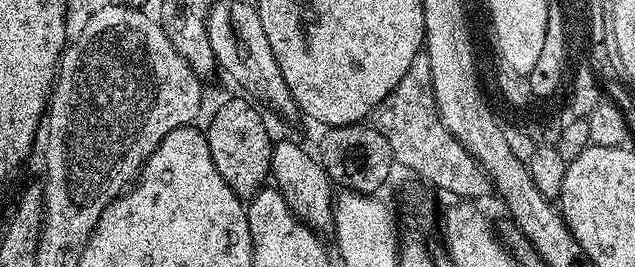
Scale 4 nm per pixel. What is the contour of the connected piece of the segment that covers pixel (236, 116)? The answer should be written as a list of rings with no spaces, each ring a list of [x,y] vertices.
[[[233,97],[230,101],[223,102],[214,111],[213,118],[209,121],[209,129],[206,128],[204,134],[211,147],[215,171],[223,175],[227,187],[231,187],[231,191],[235,191],[238,197],[249,199],[270,180],[269,168],[275,141],[274,138],[269,138],[269,129],[261,118],[262,110],[252,100],[241,97]]]

